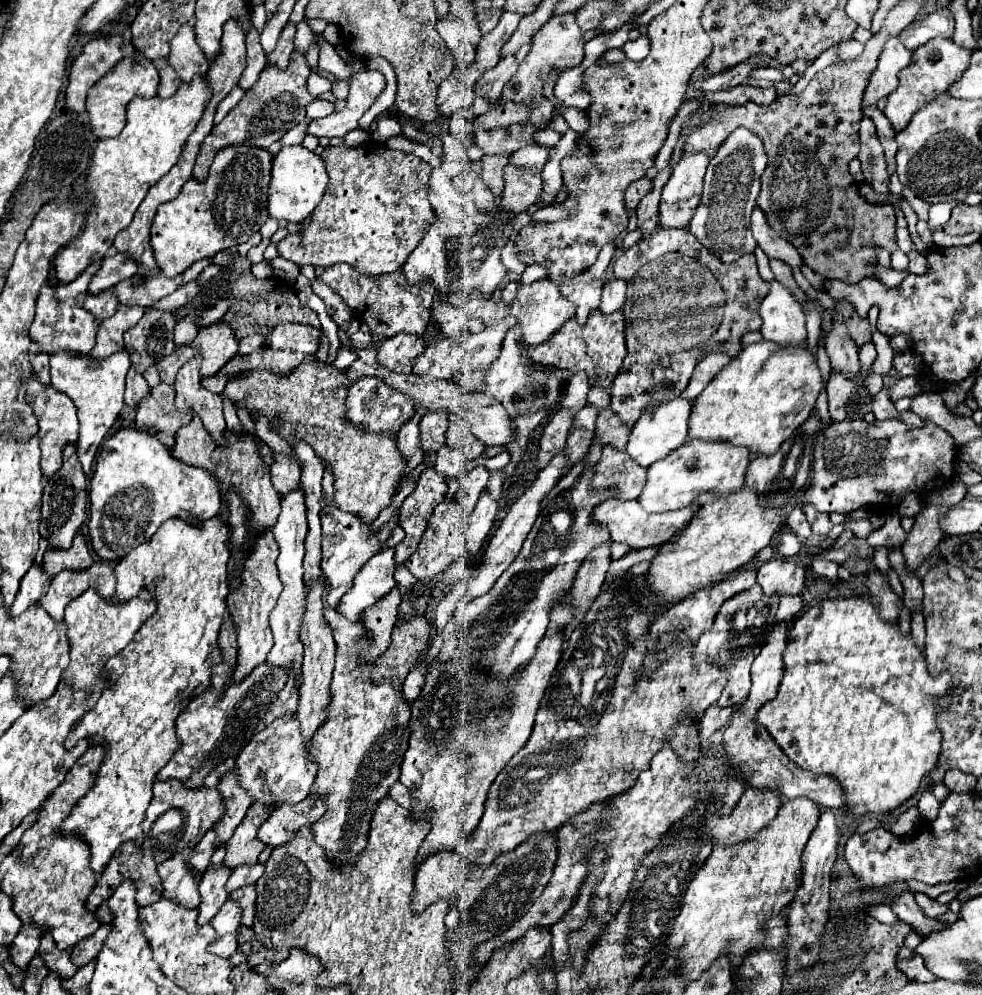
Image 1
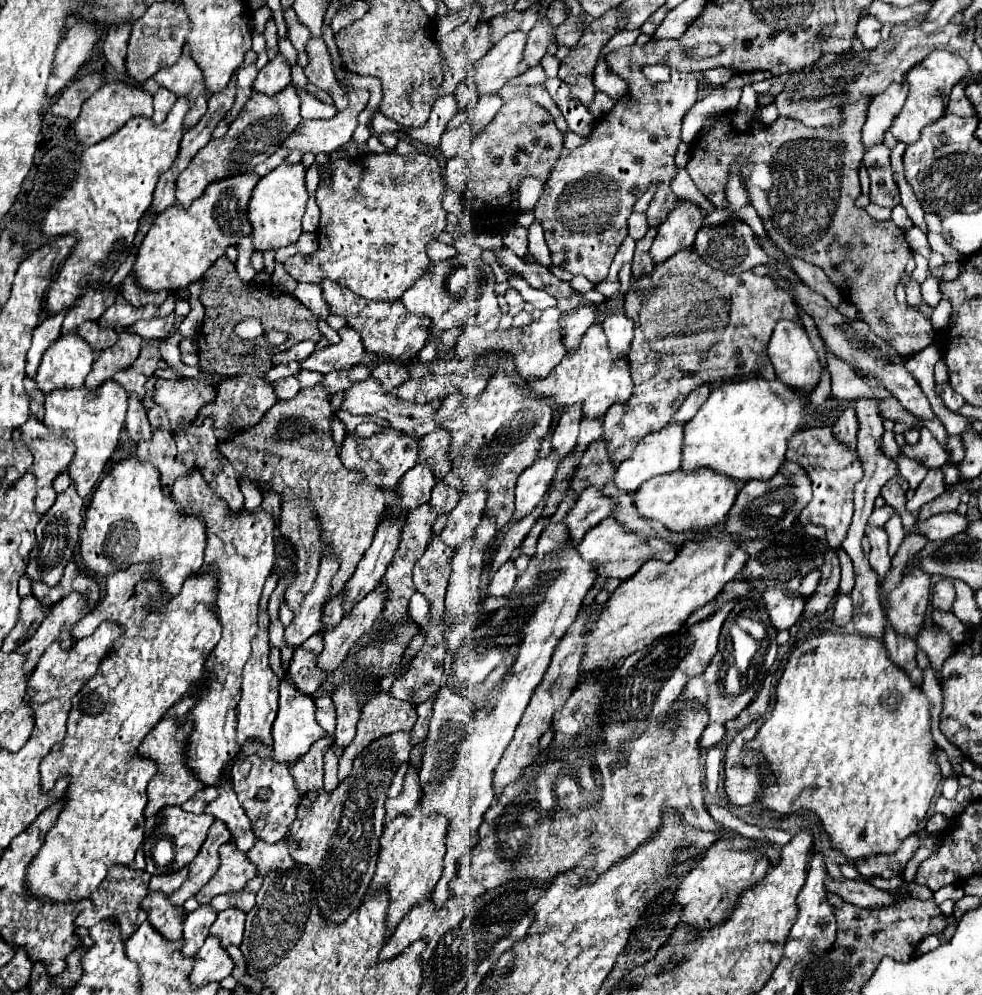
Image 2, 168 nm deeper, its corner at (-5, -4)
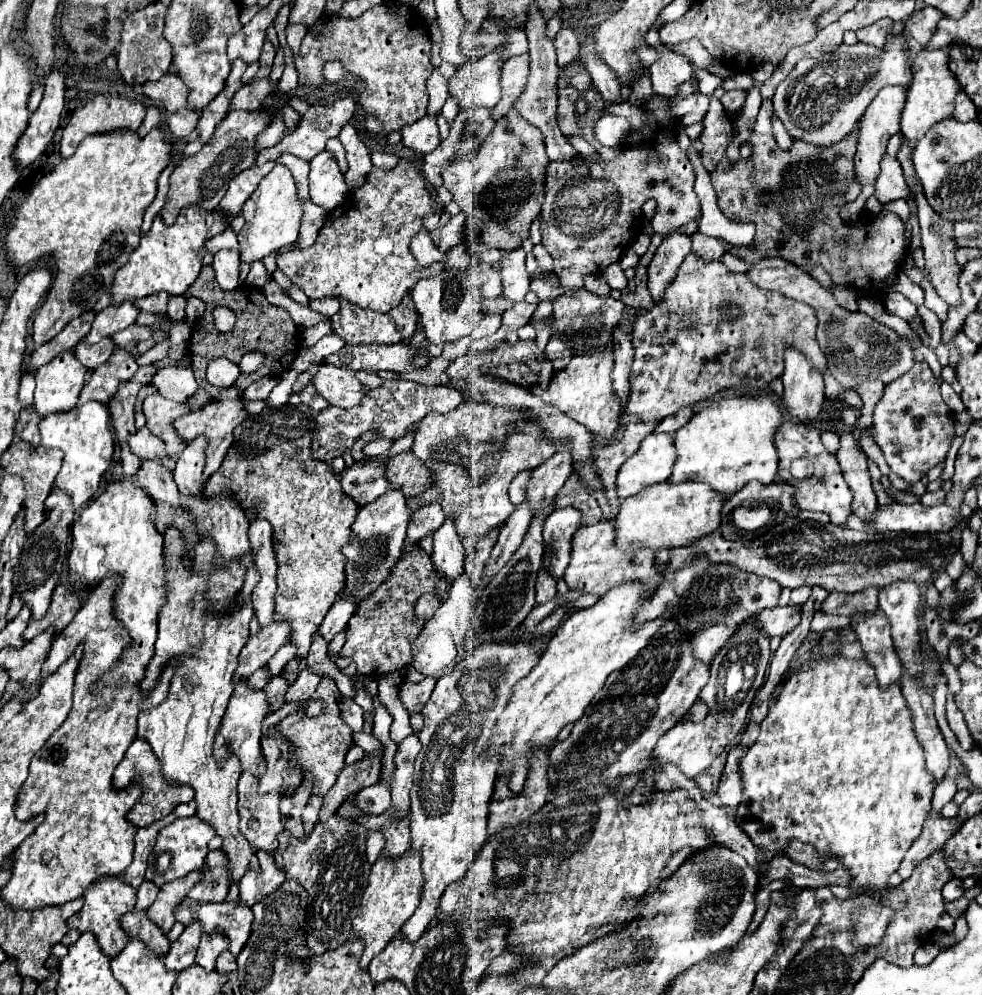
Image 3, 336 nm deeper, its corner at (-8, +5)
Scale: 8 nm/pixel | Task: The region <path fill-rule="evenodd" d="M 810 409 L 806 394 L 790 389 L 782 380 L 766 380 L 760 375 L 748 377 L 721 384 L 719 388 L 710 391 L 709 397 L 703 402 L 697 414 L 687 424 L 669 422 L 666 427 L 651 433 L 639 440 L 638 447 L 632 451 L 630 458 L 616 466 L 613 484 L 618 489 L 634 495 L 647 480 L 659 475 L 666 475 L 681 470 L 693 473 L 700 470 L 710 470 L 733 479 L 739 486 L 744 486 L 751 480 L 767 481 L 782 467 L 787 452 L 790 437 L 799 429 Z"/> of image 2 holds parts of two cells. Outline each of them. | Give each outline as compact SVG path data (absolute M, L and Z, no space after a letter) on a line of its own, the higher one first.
M760 375L748 377L721 384L719 388L710 391L709 397L703 402L697 414L684 427L682 444L681 470L693 473L700 470L710 470L733 479L739 486L744 486L751 480L767 481L782 467L787 452L790 437L799 429L810 409L806 394L790 389L782 380L766 380Z
M669 422L660 431L646 435L639 440L638 447L635 447L632 451L630 458L625 459L620 465L616 466L613 484L621 491L634 495L647 480L678 471L682 459L684 427L685 424Z

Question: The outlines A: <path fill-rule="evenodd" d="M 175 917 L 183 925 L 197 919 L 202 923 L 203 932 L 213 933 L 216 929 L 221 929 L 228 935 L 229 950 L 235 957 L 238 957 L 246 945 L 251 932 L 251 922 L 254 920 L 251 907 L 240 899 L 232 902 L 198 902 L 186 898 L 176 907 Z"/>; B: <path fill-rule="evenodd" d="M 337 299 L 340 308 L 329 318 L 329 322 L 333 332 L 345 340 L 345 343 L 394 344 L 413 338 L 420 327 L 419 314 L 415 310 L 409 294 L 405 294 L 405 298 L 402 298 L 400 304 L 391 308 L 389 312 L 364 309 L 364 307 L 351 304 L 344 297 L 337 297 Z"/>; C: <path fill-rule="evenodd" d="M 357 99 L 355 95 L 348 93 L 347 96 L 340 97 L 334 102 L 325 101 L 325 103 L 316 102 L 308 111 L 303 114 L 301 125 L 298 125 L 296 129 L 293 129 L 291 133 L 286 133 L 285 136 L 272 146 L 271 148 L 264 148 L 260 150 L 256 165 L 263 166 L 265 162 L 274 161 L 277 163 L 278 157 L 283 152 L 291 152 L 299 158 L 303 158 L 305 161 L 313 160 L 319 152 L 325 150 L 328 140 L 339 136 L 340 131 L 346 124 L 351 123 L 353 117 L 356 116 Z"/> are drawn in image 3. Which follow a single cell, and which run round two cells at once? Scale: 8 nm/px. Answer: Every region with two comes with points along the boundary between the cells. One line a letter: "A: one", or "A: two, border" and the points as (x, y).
A: one
B: one
C: one

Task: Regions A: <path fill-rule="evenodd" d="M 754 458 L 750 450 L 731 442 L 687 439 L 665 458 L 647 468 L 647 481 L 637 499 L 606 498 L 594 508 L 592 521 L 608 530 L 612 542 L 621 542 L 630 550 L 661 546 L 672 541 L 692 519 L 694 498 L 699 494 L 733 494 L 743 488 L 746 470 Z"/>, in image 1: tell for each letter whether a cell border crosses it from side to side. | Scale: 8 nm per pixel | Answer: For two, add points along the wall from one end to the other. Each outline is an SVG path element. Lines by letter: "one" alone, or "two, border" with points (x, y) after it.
A: two, border (637, 499), (641, 506), (650, 512), (680, 509), (691, 505)

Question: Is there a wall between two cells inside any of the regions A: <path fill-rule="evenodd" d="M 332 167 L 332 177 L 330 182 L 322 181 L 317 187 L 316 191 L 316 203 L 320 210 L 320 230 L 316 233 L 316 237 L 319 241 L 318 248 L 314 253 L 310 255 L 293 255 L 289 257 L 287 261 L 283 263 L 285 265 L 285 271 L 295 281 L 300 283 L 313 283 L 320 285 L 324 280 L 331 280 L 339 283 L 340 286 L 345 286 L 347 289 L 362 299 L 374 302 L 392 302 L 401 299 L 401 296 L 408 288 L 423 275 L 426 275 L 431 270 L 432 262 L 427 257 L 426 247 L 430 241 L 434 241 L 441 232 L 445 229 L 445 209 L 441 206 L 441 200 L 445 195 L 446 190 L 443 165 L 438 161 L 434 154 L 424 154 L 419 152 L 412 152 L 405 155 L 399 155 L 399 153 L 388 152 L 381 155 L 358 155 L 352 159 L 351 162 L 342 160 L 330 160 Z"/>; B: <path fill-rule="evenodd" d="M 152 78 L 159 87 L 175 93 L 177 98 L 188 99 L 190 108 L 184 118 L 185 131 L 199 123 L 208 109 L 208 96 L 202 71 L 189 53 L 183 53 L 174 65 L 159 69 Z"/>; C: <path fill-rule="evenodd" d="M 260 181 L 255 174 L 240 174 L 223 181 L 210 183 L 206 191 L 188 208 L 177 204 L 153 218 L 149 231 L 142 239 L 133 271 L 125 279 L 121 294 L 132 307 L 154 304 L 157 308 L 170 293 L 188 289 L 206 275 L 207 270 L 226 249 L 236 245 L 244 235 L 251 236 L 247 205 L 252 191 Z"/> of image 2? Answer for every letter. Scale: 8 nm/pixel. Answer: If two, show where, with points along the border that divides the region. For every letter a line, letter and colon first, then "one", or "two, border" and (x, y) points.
A: one
B: one
C: two, border (131, 273), (134, 281), (142, 289), (152, 291), (164, 289), (170, 292)

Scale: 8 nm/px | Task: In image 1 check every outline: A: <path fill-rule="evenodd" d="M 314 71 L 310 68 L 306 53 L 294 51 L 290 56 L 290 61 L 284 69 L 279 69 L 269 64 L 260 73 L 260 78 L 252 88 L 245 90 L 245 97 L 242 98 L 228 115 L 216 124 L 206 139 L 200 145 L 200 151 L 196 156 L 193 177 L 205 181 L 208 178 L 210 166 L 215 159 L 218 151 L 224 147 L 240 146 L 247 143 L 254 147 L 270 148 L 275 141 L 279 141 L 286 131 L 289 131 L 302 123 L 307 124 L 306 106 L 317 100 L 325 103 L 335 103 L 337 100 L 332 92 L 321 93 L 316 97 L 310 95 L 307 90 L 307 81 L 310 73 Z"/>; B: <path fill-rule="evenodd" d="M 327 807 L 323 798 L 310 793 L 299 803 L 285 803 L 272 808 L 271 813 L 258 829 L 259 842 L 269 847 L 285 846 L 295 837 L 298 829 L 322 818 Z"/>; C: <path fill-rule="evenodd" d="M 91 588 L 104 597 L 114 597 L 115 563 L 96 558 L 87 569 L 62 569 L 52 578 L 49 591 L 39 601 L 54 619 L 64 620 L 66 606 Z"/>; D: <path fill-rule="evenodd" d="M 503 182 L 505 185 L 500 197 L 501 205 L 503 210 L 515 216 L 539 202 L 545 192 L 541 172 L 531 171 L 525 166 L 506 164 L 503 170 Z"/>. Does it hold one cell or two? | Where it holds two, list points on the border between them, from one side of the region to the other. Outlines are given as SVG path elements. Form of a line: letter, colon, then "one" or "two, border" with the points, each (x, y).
A: one
B: one
C: one
D: one

